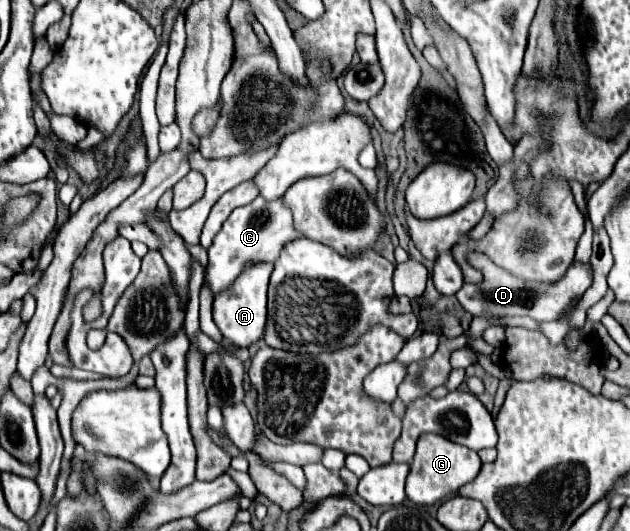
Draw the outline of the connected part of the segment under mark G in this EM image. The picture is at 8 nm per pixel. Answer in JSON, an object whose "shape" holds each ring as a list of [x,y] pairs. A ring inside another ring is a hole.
{"shape":[[[422,434],[418,440],[418,446],[416,446],[410,474],[406,478],[406,496],[414,504],[422,504],[422,506],[436,504],[436,502],[448,498],[450,494],[454,494],[460,486],[472,482],[478,476],[480,466],[482,466],[480,456],[474,450],[454,444],[438,434]]]}

